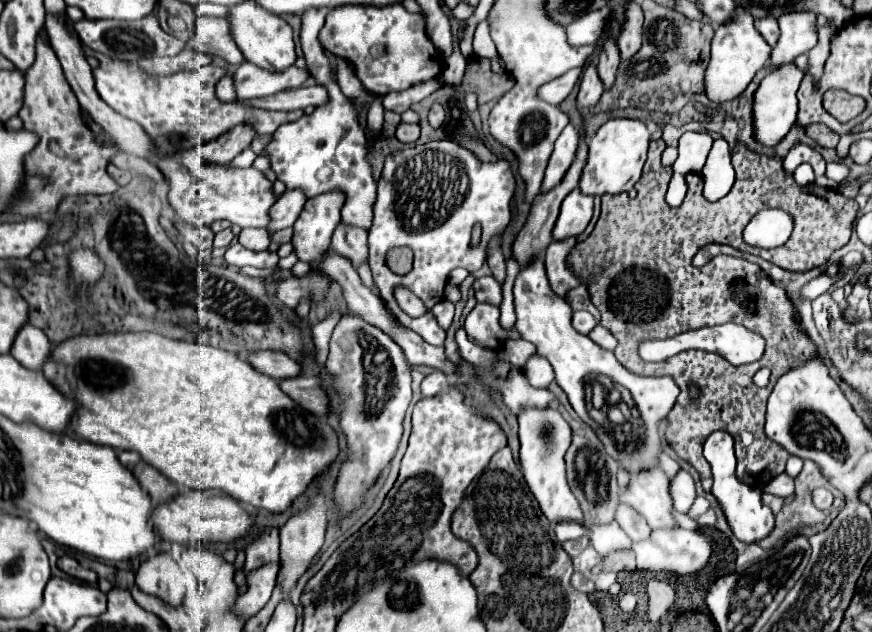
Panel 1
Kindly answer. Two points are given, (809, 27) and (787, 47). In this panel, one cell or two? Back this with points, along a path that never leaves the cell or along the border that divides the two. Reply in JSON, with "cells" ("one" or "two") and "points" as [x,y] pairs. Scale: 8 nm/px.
{"cells":"one","points":[[797,37]]}

